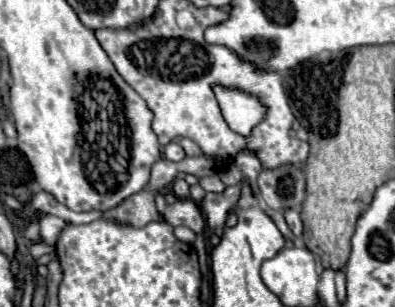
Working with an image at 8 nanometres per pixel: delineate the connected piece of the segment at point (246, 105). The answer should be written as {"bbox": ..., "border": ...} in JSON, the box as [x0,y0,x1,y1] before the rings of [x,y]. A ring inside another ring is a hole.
{"bbox":[215,86,265,136],"border":[[[215,86],[215,96],[219,100],[223,118],[227,120],[229,128],[237,134],[247,136],[251,132],[251,128],[257,122],[261,122],[265,116],[265,106],[257,98],[241,92],[241,90]]]}

